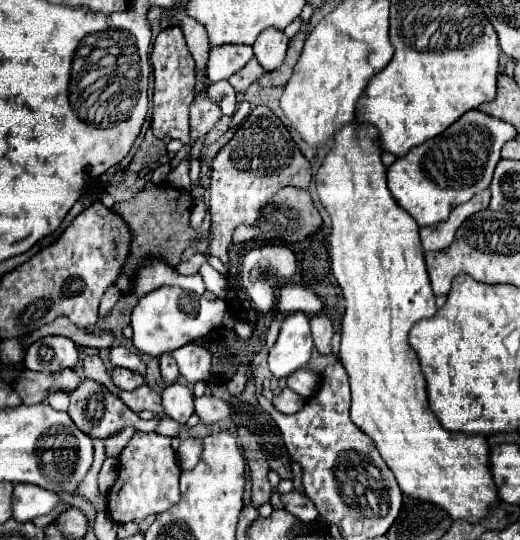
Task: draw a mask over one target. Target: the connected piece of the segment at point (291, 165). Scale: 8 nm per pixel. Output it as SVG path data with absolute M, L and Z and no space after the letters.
M253 107L251 115L237 129L233 139L213 159L209 183L209 215L213 227L211 255L219 257L227 265L227 247L231 245L231 235L235 227L243 223L253 225L261 215L261 207L265 207L279 189L287 185L309 187L309 183L311 163L303 157L287 127L269 107Z

